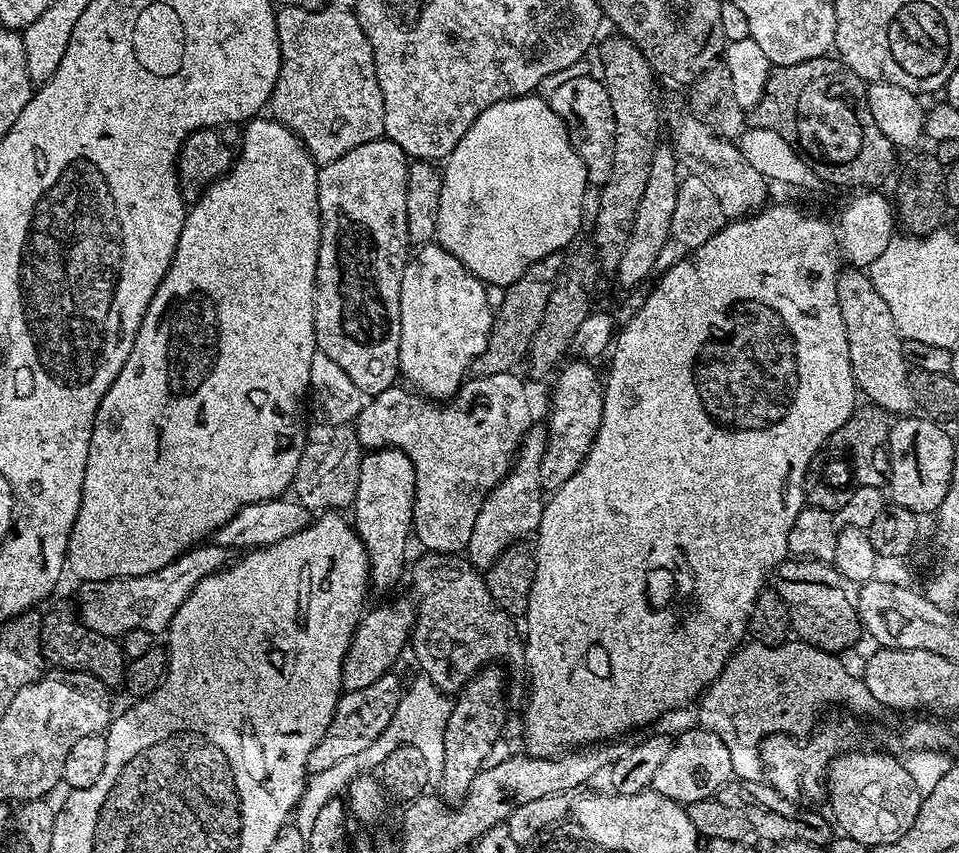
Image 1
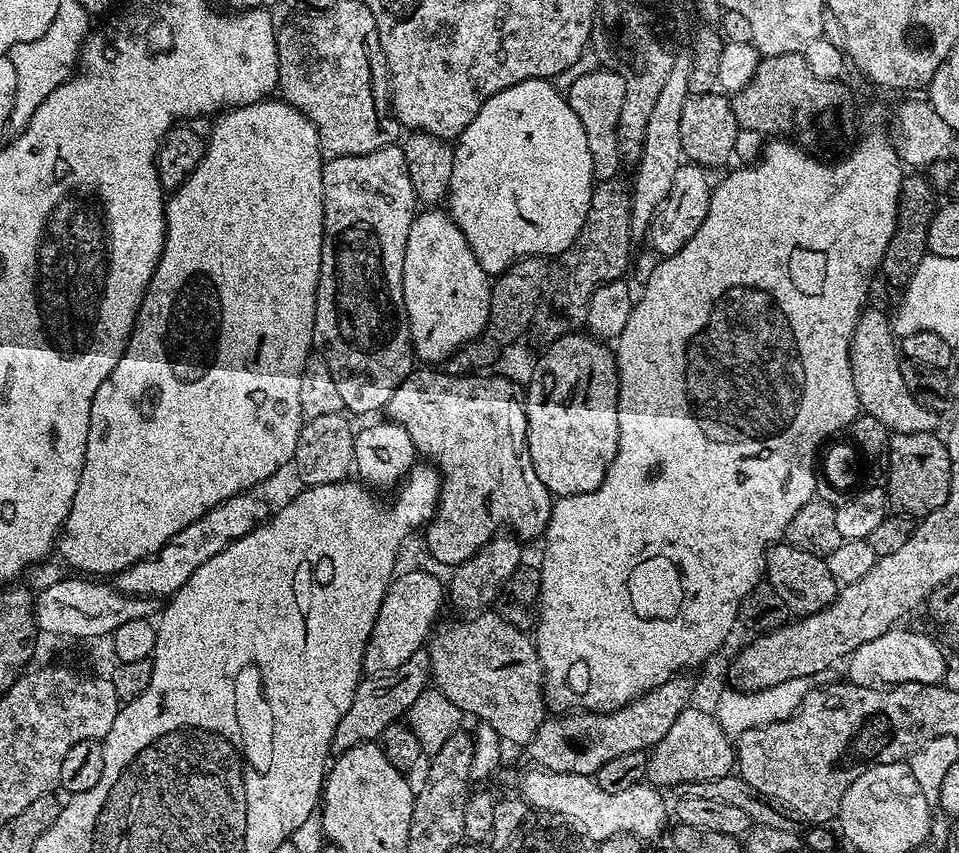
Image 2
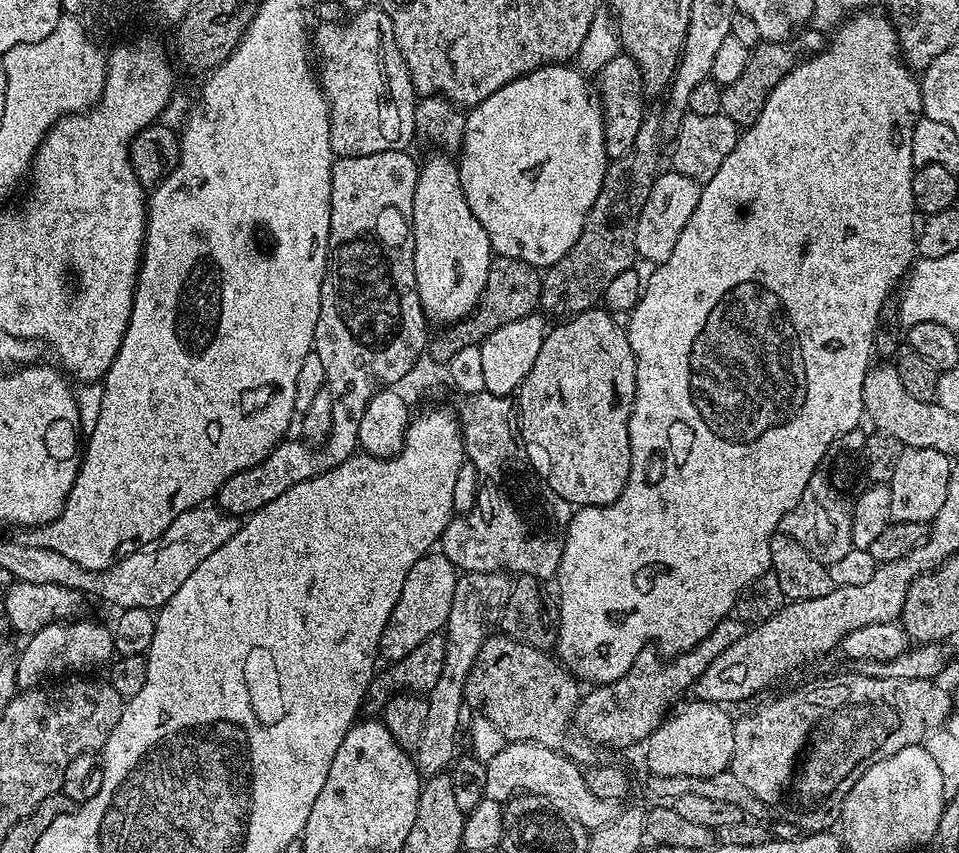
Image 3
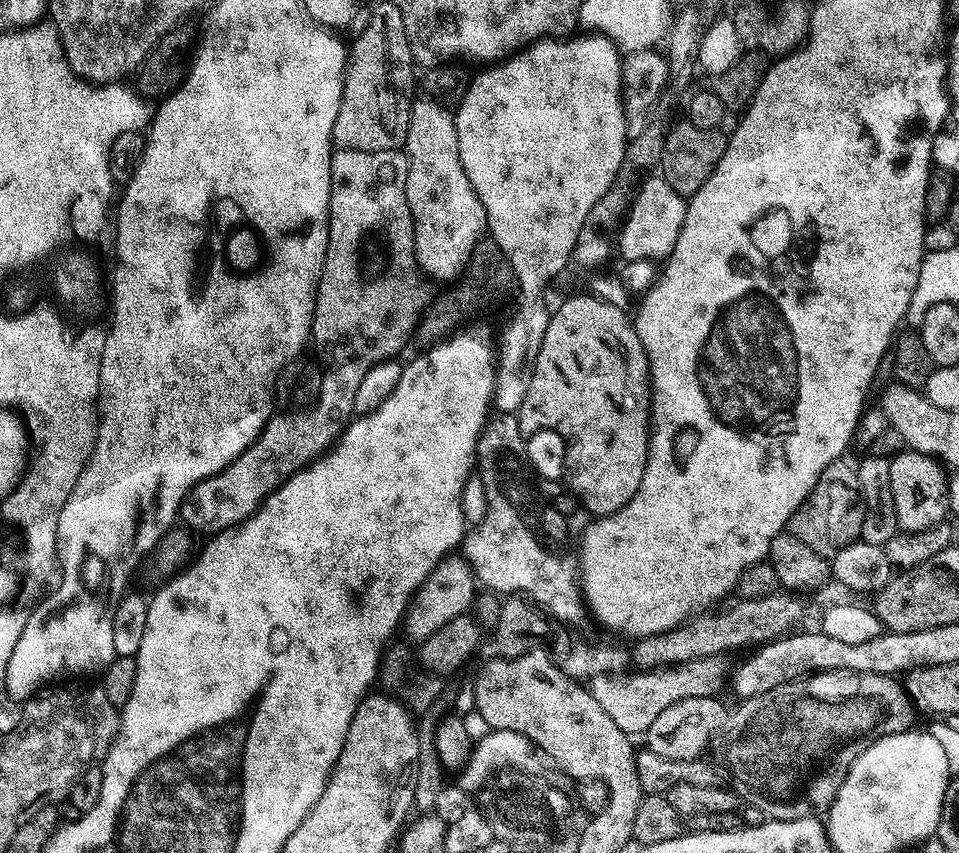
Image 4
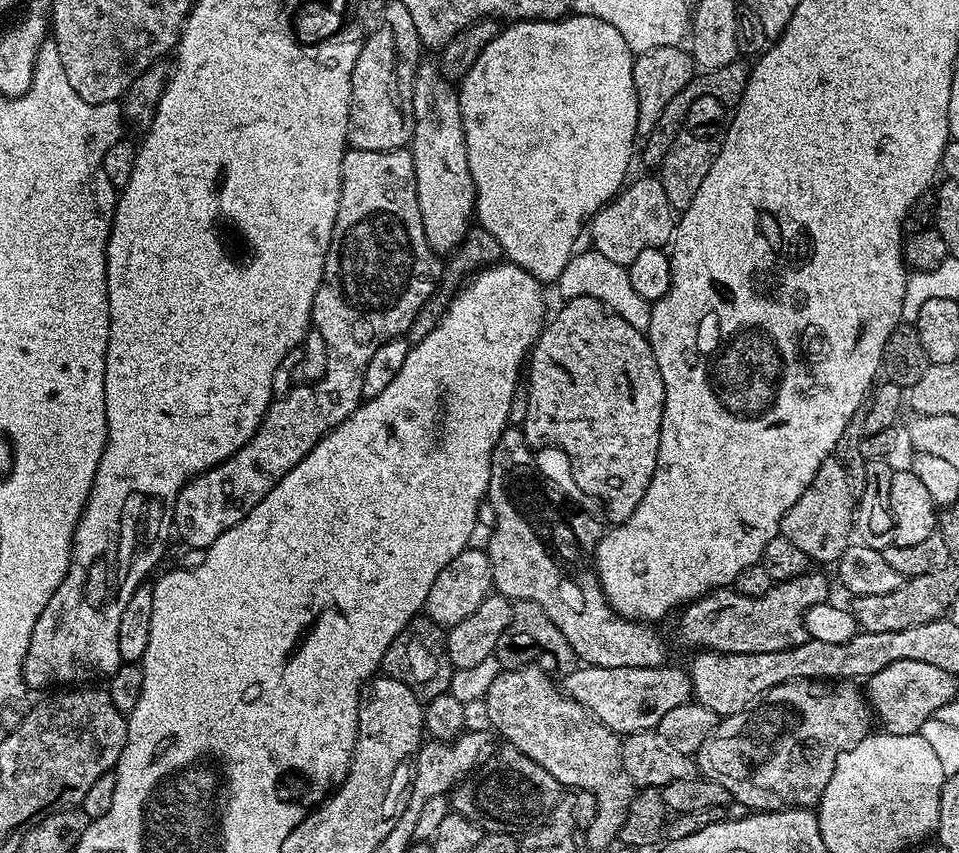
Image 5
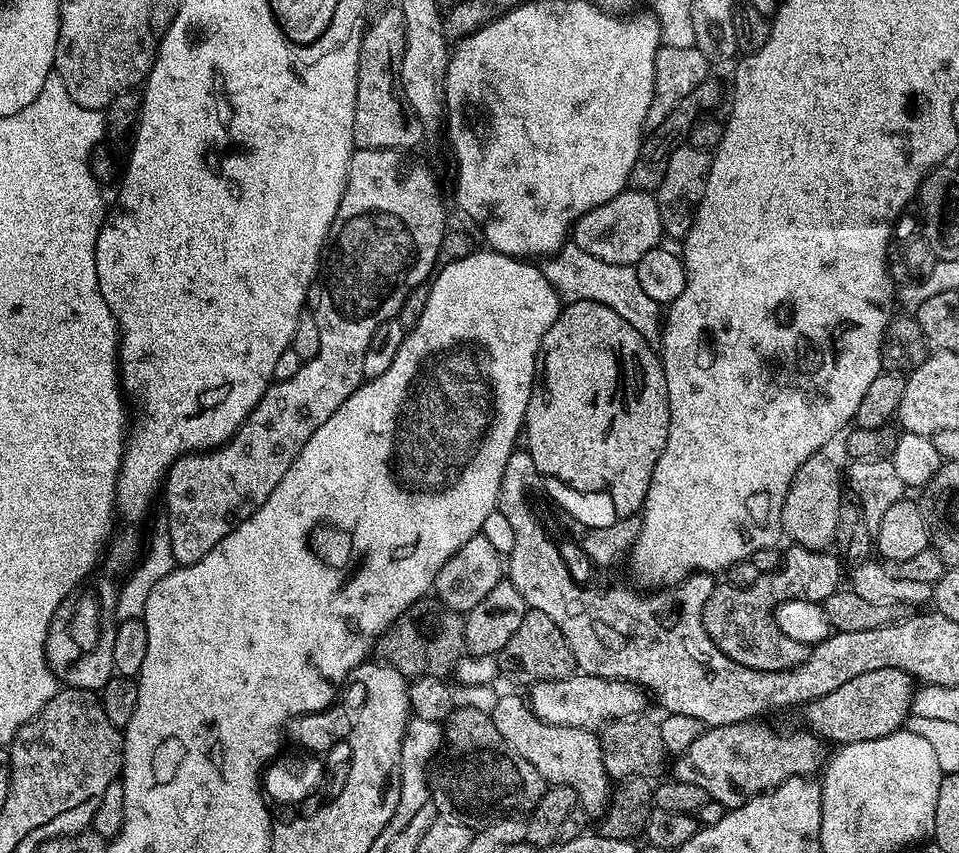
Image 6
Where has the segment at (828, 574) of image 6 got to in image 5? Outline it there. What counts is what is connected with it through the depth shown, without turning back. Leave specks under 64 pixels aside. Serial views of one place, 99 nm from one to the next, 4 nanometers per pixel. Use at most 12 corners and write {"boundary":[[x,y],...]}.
{"boundary":[[809,571],[761,596],[716,588],[679,613],[688,644],[777,652],[805,639],[828,580]]}

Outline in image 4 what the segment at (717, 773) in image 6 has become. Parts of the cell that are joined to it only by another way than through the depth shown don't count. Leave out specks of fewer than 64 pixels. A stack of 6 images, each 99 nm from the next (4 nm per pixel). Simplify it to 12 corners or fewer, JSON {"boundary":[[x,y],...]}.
{"boundary":[[809,674],[731,713],[728,768],[769,820],[827,813],[905,685]]}

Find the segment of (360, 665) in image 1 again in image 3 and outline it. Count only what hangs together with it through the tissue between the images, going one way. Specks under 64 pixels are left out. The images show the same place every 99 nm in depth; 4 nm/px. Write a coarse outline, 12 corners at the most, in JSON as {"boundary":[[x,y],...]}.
{"boundary":[[433,550],[410,566],[380,656],[404,660],[447,625],[458,569]]}

